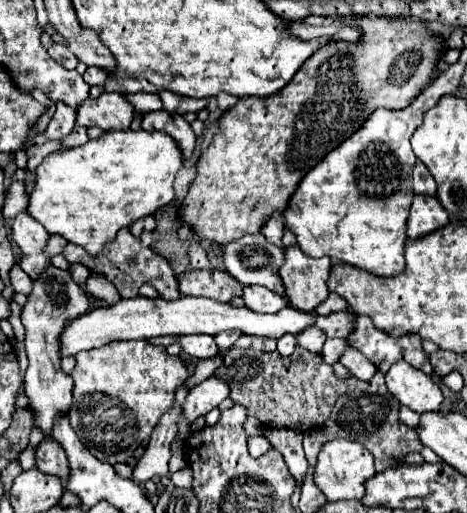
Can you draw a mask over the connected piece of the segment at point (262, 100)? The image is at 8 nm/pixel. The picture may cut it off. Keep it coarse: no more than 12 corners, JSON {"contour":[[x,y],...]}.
{"contour":[[359,17],[220,119],[180,221],[226,245],[282,215],[372,111],[408,107],[446,39]]}

